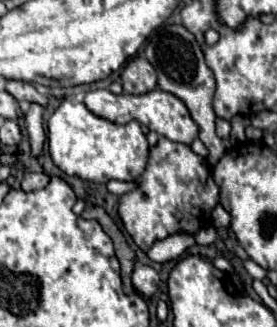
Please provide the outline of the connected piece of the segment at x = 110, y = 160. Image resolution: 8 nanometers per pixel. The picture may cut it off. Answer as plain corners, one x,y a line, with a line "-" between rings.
64,100
56,108
56,112
48,118
48,150
50,150
52,162
68,176
78,176
80,180
106,184
110,180
136,180
146,168
150,146
148,146
148,140
136,120
118,126
114,122
94,116
82,102
74,104
70,100

